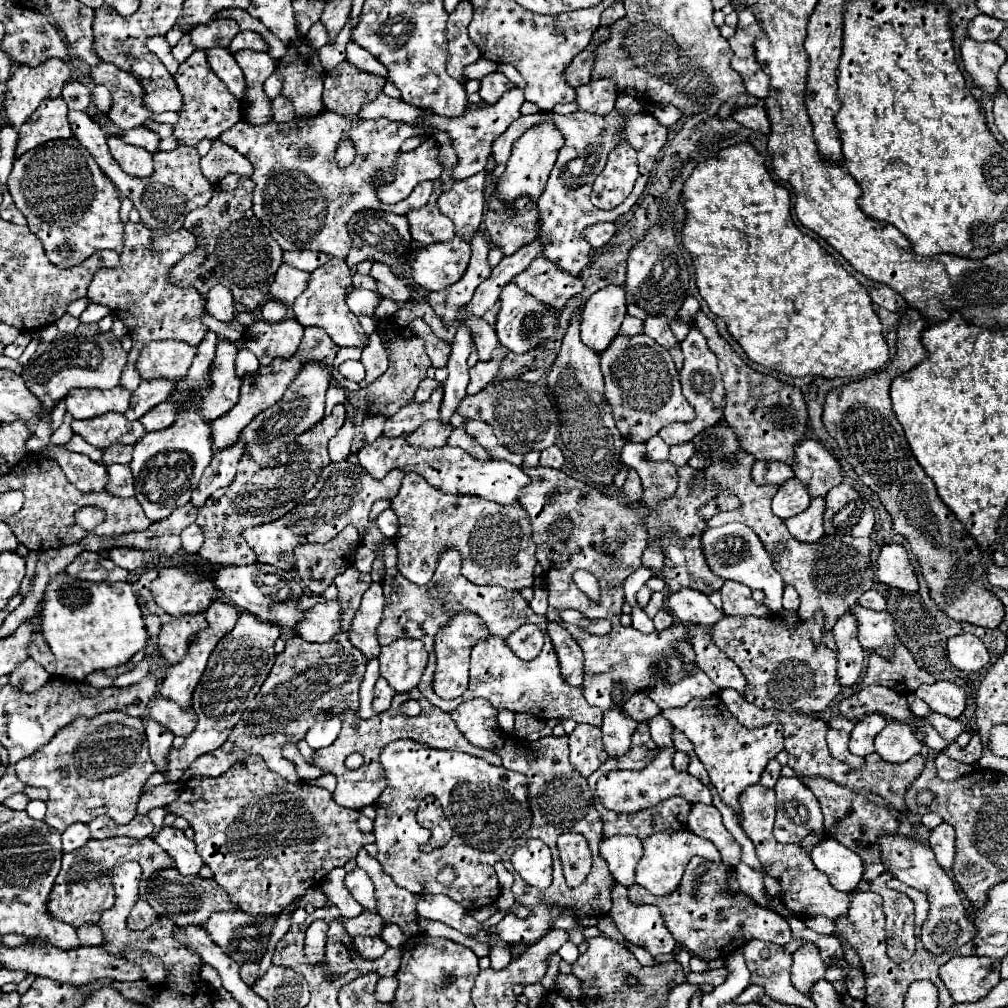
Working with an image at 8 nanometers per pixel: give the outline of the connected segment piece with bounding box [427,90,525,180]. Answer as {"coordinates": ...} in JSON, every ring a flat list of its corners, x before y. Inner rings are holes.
{"coordinates":[[519,90,519,96,511,96,511,100,503,100,503,106,499,106,497,110,491,110,487,114,471,114,467,112,465,116,459,116,459,118,443,118,443,116,435,116,435,114,427,114,427,126,433,126,433,128,441,128,441,130,447,130,451,140,455,142,453,148,457,152,457,168,453,170,453,178,455,180,463,180,463,178,469,178,481,170,485,170,487,166,487,158,491,154,491,144,493,140,515,120,521,116,519,108,521,104,525,102,523,98,523,90]]}

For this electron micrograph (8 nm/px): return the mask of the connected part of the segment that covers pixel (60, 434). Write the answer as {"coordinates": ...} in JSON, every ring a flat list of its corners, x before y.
{"coordinates":[[66,412,63,424,60,426,60,428,53,432,50,438,50,442,57,446,66,444,73,435,73,432,71,430,72,421,73,421,72,415]]}

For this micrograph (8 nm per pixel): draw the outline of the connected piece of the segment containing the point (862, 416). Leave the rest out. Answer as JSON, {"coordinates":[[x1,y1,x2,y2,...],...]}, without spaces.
{"coordinates":[[907,310,897,328,895,360,869,378,831,390,825,400,823,424,829,436,837,440,843,458,853,466,861,482,869,486,883,502,893,520,893,530,911,544,921,574,929,586,929,596,939,610,959,622,997,628,1003,622,1005,610,1001,600,985,588,985,570,979,546,937,496,933,480,915,460,905,432,891,408,889,386,893,378,909,372,927,358,927,350,921,344,923,330,923,316,917,310]]}

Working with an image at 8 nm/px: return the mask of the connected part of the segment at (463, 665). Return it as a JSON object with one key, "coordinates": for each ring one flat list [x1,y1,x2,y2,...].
{"coordinates":[[461,614,461,618,453,618,441,632,439,638,435,638,435,652,437,652,437,670,435,670,435,680,433,680,433,690,441,698,457,698,465,692,467,682,469,682,469,648,475,646,479,638,485,638,487,630,483,630,483,622,475,618,475,614]]}

